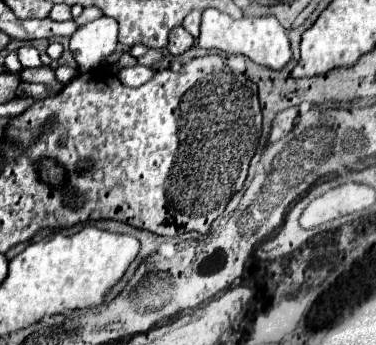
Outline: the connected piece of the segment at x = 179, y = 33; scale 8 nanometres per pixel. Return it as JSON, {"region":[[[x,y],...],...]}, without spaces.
{"region":[[[175,27],[171,29],[169,33],[169,43],[167,43],[167,49],[171,55],[181,55],[185,53],[187,49],[191,49],[195,45],[195,39],[183,29],[183,27]]]}

